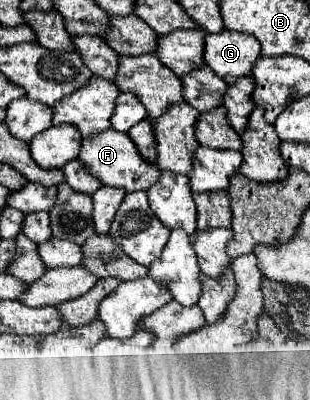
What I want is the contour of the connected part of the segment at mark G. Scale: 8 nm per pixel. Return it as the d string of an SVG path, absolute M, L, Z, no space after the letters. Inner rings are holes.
M223 30L205 36L203 60L227 84L241 74L251 74L257 56L261 56L261 46L249 34Z

